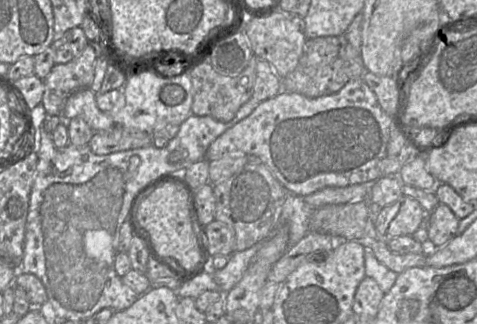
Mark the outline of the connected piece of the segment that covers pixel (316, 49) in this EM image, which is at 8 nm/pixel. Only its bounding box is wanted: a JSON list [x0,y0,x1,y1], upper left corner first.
[281,35,365,98]

